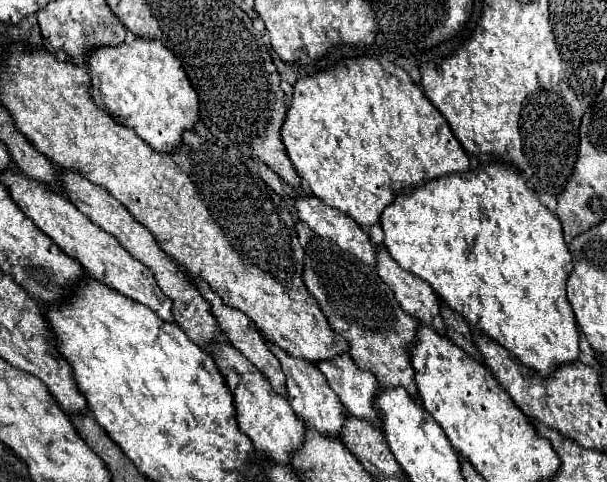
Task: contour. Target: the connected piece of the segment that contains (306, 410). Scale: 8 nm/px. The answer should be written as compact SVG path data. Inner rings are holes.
M266 341L268 349L278 357L280 365L282 365L282 371L286 373L286 391L288 391L288 403L292 405L294 413L304 419L310 427L314 427L316 431L320 433L330 433L334 437L340 437L340 429L342 429L342 423L344 423L344 405L340 403L338 395L330 389L326 377L316 369L314 363L306 361L306 359L296 359L296 357L290 357L284 349L276 347L274 343Z

